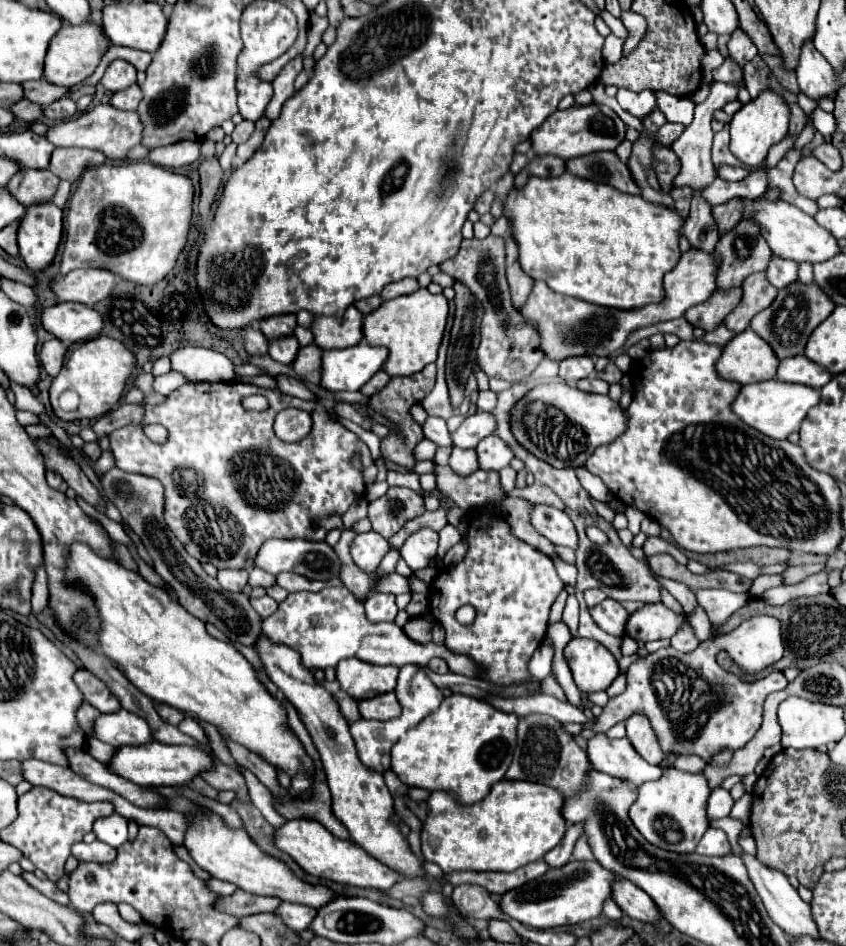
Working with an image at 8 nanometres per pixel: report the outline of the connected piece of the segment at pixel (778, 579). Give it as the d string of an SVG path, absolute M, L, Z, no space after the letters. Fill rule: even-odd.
M779 574L762 575L753 580L749 593L752 594L752 596L760 597L767 589L782 585L783 579Z

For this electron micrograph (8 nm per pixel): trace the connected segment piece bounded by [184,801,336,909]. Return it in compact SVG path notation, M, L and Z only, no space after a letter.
M204 801L204 807L208 807L208 817L190 815L192 823L184 839L184 847L192 855L192 859L208 873L212 873L216 879L230 881L238 885L244 891L250 891L254 895L266 895L266 897L280 897L282 901L290 903L302 903L314 909L324 907L330 903L336 893L324 885L312 885L304 879L300 879L284 861L264 853L246 831L242 829L230 829L226 823L212 811L212 803Z

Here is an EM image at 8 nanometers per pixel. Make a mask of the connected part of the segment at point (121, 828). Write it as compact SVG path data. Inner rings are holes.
M114 813L110 817L102 817L94 823L94 833L100 841L104 841L112 847L118 847L128 841L128 821L118 813Z

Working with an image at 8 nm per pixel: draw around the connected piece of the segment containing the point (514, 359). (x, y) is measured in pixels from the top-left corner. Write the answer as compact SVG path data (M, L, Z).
M488 235L486 239L464 239L456 257L446 259L446 263L438 265L442 273L448 273L456 281L464 283L472 295L482 303L484 317L480 325L480 347L478 347L478 363L486 371L488 377L500 377L510 383L524 381L538 363L546 357L540 349L540 333L534 325L530 325L522 313L512 305L510 287L506 281L506 253L504 239L498 235Z

